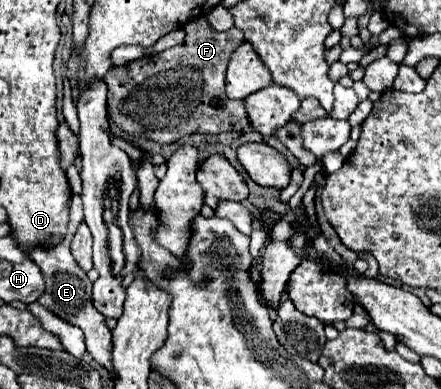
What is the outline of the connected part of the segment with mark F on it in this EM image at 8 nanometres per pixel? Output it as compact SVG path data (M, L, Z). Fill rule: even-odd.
M205 16L189 20L183 30L183 44L125 66L115 66L105 74L105 84L109 88L107 116L121 134L173 144L195 132L245 132L249 128L243 100L229 100L225 96L227 62L233 48L245 40L243 32L237 28L217 32Z

